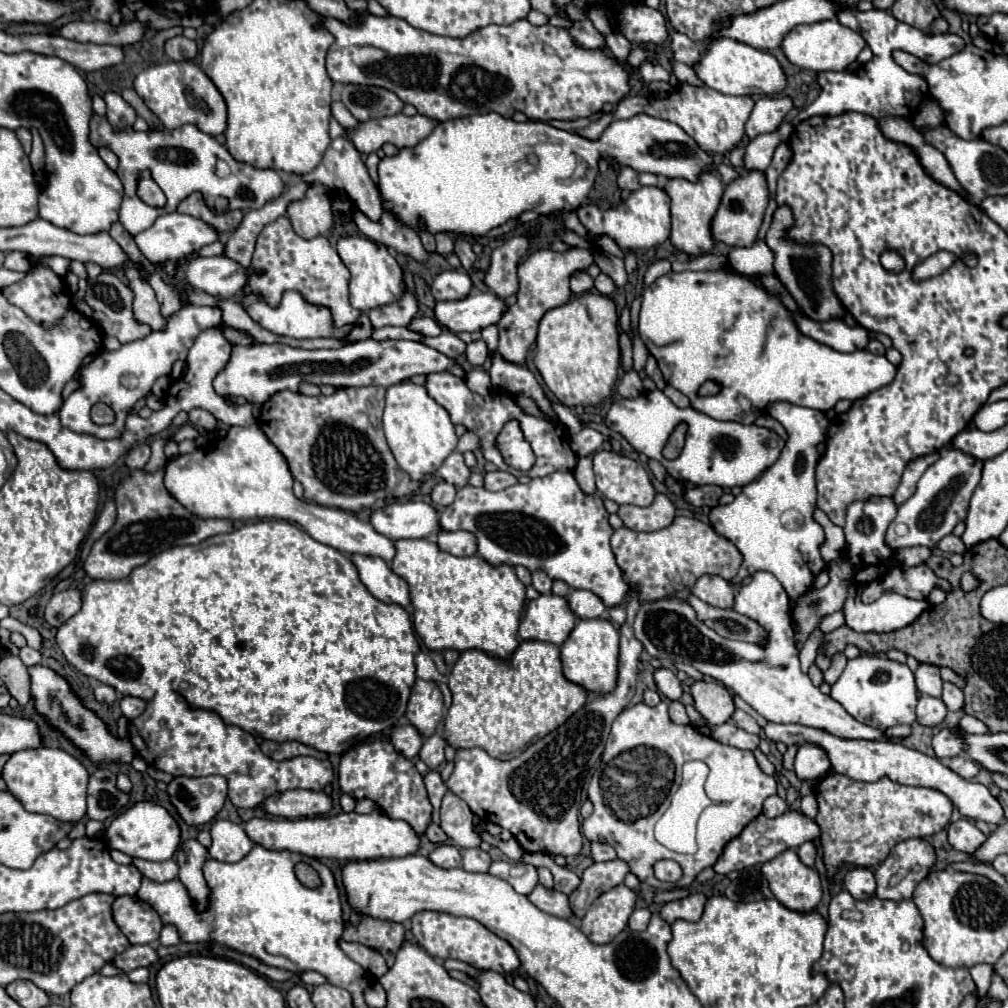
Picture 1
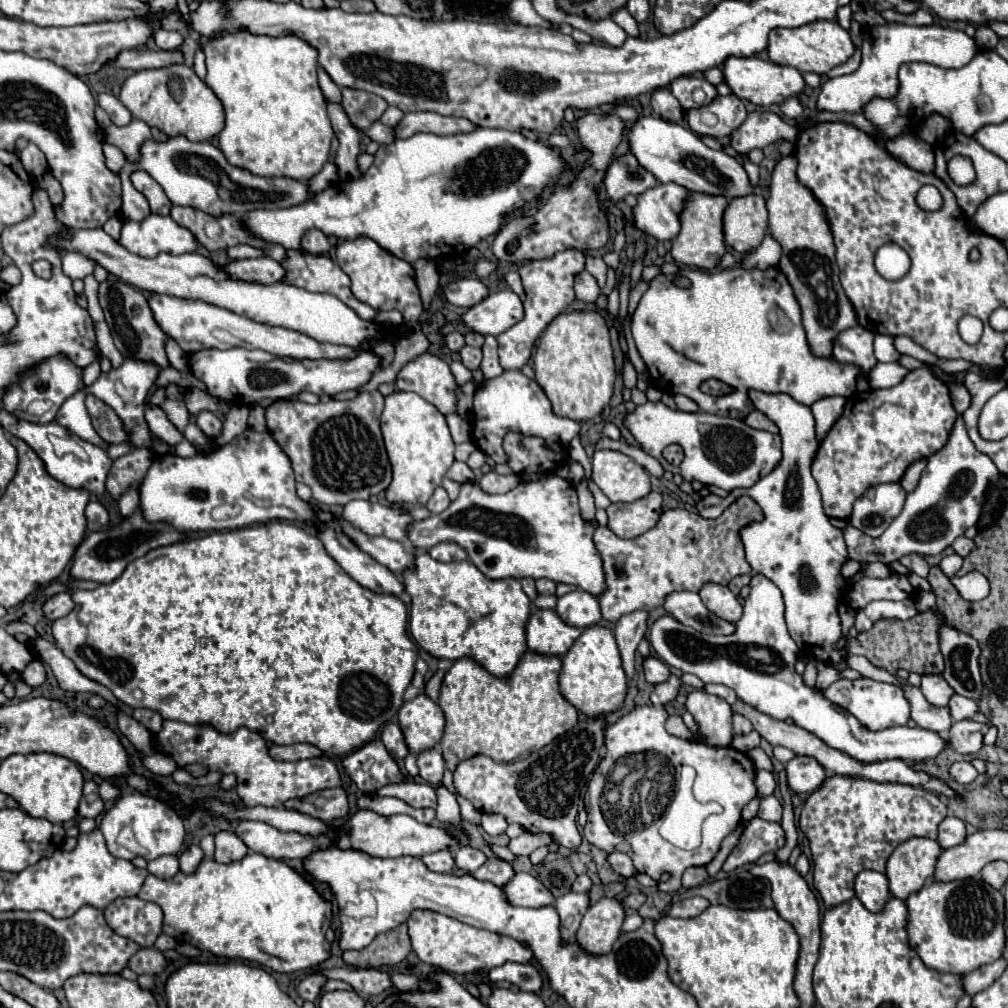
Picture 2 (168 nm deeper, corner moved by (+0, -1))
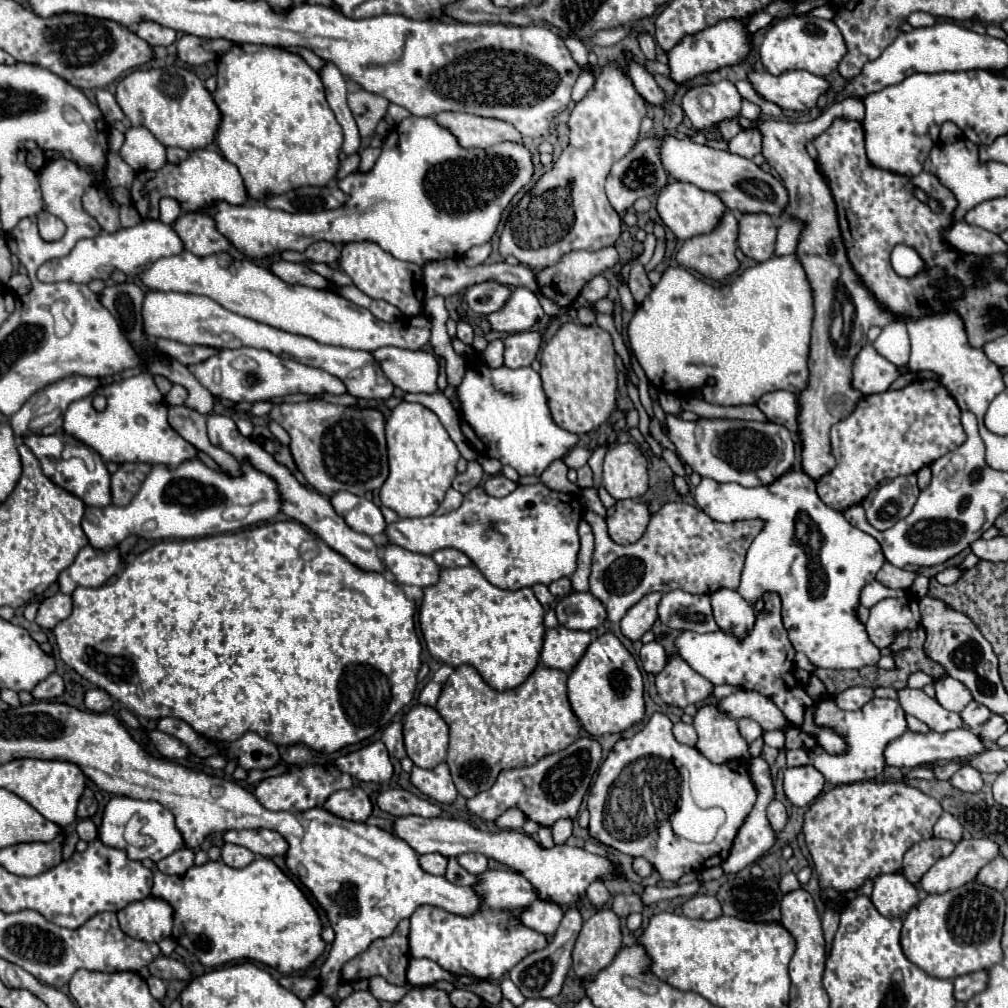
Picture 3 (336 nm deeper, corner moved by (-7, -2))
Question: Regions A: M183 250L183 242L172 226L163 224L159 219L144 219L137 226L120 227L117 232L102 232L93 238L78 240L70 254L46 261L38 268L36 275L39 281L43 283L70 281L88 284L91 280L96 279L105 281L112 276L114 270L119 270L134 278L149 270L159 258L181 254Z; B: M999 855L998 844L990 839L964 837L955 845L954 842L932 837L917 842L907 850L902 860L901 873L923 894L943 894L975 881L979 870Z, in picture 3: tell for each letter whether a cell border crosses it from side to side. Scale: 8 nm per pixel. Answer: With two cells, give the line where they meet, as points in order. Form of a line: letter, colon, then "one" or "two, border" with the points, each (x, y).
A: one
B: two, border (955, 845), (952, 852), (941, 857), (916, 884)

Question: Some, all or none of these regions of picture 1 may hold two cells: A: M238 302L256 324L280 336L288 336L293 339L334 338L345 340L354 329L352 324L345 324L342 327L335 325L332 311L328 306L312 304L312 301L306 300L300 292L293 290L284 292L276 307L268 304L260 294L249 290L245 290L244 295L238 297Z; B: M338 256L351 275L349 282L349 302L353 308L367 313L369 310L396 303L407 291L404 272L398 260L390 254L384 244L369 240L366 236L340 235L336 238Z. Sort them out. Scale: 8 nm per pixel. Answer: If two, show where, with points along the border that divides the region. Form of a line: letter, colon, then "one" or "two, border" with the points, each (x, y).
A: one
B: one

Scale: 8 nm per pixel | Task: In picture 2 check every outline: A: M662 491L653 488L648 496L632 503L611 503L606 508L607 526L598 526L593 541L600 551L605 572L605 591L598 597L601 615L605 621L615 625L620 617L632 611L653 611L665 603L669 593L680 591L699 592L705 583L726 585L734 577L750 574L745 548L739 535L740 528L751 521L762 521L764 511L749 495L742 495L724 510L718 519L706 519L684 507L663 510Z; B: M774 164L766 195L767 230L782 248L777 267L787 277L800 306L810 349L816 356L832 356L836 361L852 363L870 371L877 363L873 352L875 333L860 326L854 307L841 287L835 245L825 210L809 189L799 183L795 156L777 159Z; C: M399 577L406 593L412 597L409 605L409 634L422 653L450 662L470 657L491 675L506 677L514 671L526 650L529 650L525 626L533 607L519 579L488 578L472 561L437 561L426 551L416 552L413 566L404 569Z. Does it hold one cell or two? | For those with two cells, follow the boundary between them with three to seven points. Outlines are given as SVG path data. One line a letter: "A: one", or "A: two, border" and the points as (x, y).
A: two, border (663, 510), (656, 524), (642, 534), (632, 538), (622, 538), (606, 526)
B: two, border (859, 324), (844, 328), (833, 339), (831, 346), (832, 355)
C: one

